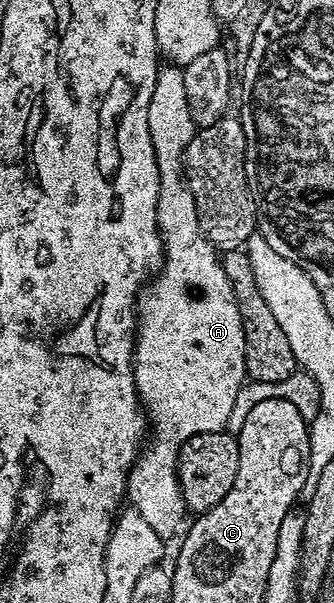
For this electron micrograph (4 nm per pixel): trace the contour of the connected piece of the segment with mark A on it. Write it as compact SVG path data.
M169 63L157 67L154 94L150 94L150 110L146 110L146 122L150 122L150 142L154 142L154 158L160 171L158 226L160 238L164 242L164 254L158 271L138 297L138 323L136 347L132 349L132 373L151 432L146 447L128 471L126 500L130 507L142 514L142 518L154 529L154 534L168 542L171 541L171 536L176 531L179 533L186 524L184 499L176 477L176 461L180 458L180 447L191 436L197 436L200 432L223 432L227 429L230 410L234 410L234 398L238 398L241 388L246 383L244 331L242 318L238 314L238 302L230 286L230 278L226 278L226 270L222 270L217 249L199 228L194 194L191 193L183 172L184 148L189 146L197 132L194 118L190 118L190 106L186 106L186 78L183 67Z

